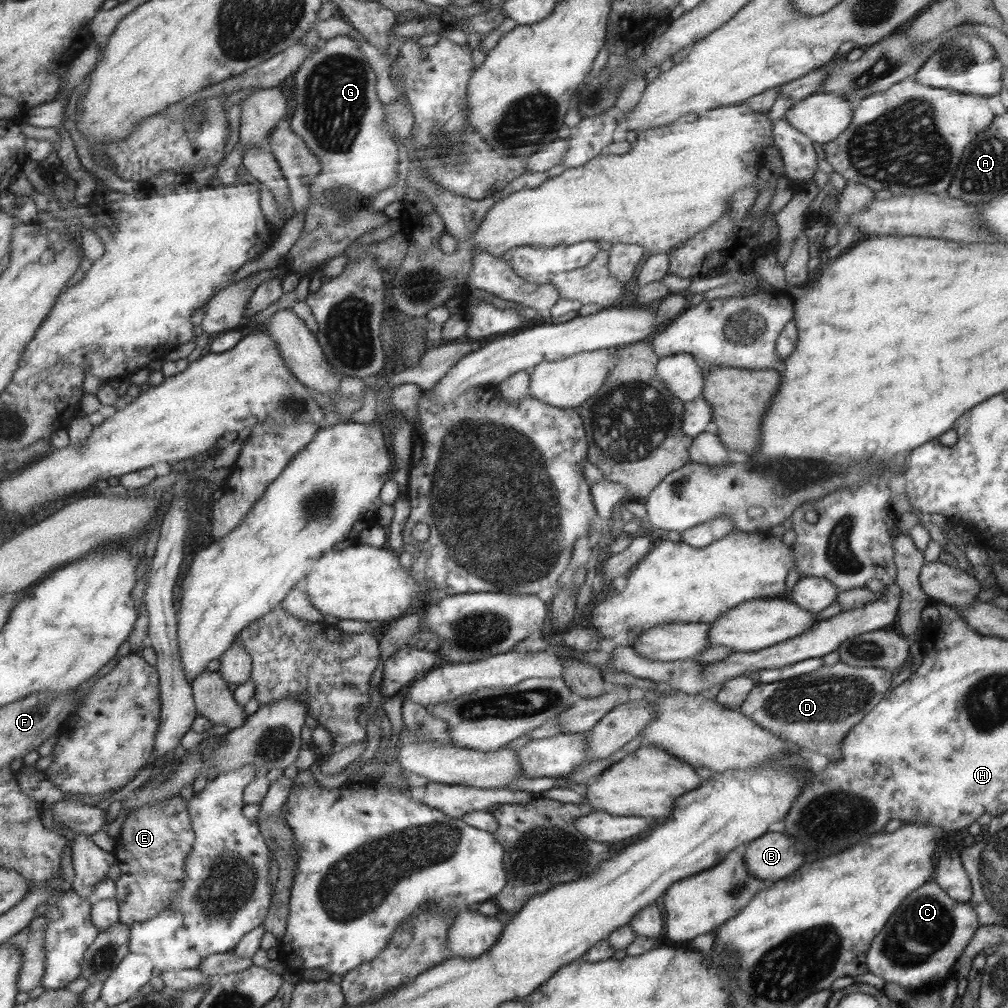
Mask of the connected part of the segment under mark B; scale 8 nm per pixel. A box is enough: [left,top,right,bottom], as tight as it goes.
[742,832,805,884]

